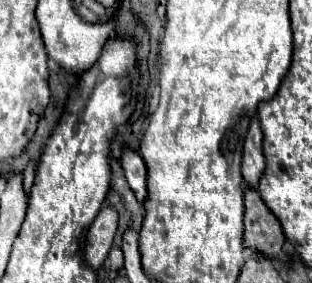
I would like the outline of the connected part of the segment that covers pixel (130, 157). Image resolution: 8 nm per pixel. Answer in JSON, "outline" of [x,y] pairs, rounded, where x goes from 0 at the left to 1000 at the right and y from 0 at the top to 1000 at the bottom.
{"outline":[[[410,516],[391,523],[391,558],[385,558],[397,622],[417,650],[417,664],[429,671],[442,714],[462,714],[468,700],[468,587],[455,572],[455,558]]]}

